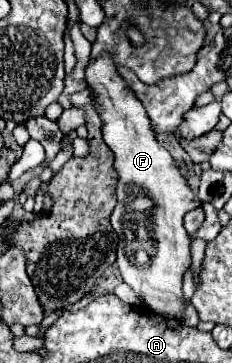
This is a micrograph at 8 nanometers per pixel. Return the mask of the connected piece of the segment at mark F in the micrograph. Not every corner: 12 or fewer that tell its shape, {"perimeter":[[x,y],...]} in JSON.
{"perimeter":[[108,58],[84,72],[116,156],[122,278],[180,320],[200,200]]}

